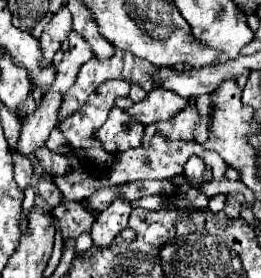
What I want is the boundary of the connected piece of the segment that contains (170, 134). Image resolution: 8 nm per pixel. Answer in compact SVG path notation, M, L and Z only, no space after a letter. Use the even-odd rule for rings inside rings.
M186 106L180 110L176 116L172 116L166 122L156 122L144 126L144 138L142 144L150 144L154 134L162 136L164 140L182 140L182 142L192 142L194 140L194 128L200 122L200 114L194 106Z

